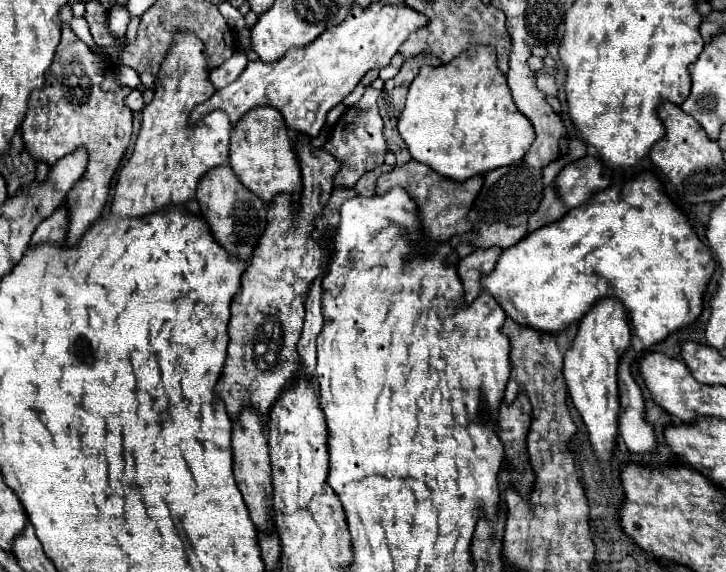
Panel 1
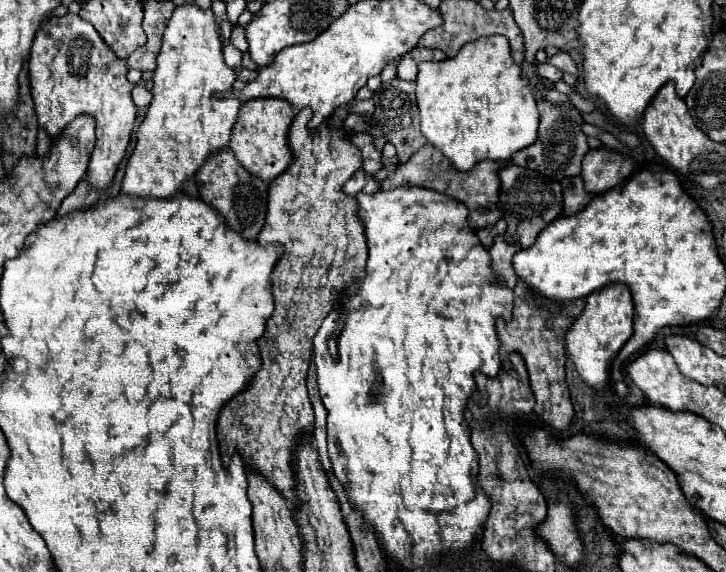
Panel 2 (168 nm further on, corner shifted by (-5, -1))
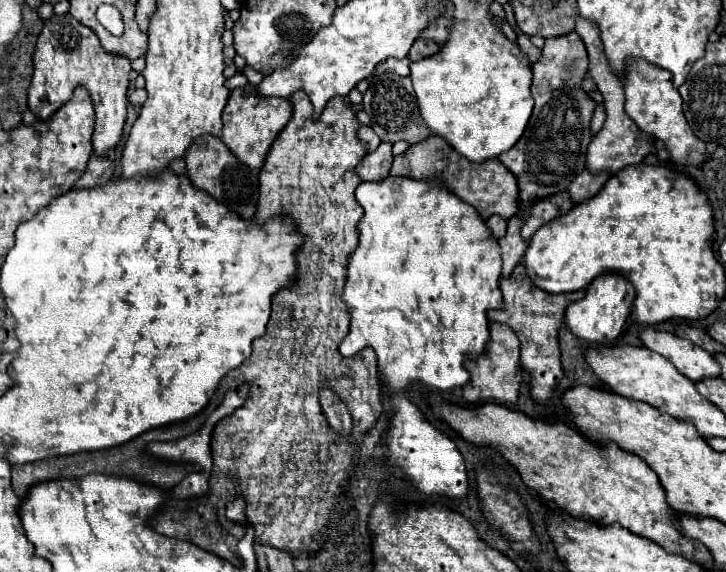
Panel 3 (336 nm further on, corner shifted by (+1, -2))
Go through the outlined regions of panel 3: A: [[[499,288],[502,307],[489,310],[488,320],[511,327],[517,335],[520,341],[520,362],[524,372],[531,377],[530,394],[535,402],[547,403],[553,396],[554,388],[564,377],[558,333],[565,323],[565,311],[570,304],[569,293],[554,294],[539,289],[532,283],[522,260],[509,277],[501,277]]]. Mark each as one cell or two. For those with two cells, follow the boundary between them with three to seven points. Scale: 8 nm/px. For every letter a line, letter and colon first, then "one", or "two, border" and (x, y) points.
A: one

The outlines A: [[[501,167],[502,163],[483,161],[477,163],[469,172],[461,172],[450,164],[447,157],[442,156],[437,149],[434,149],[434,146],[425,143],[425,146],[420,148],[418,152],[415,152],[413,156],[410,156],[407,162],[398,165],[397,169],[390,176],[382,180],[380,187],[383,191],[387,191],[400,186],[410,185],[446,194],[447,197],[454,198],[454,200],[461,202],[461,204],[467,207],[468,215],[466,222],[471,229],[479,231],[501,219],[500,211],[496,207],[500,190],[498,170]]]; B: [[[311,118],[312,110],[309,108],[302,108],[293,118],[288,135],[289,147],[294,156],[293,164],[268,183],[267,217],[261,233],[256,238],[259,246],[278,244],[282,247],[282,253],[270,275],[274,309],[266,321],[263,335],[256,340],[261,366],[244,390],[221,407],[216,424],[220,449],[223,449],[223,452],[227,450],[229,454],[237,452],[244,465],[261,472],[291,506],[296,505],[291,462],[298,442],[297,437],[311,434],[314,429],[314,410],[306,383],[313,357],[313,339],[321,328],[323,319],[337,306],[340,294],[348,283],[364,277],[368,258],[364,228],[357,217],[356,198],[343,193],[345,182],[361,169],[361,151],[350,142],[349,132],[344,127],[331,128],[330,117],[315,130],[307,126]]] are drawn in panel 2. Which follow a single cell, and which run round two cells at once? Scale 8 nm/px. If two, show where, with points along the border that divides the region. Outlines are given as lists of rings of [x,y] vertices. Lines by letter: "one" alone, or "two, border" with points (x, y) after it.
A: one
B: one

